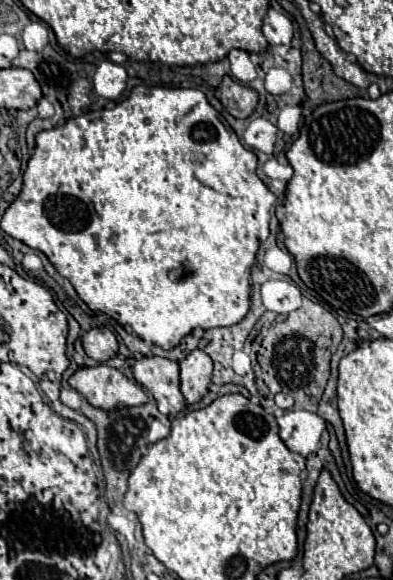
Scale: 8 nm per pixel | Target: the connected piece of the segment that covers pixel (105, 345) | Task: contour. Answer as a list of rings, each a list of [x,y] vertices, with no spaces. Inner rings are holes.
[[[105,326],[91,328],[89,332],[81,336],[81,342],[83,342],[87,356],[91,356],[97,362],[105,362],[117,354],[117,338]]]

